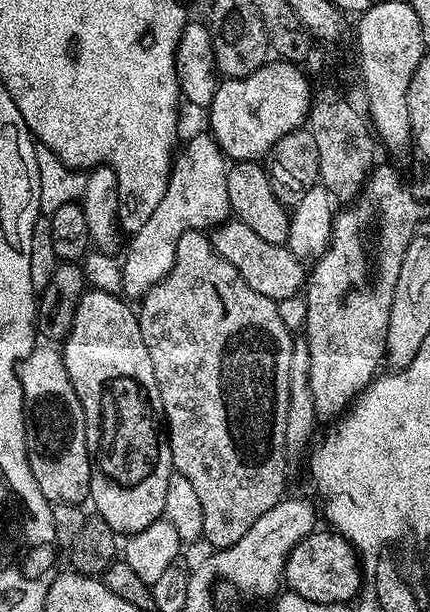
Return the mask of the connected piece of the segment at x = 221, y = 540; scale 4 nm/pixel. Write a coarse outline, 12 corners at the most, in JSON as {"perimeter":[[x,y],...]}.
{"perimeter":[[203,231],[140,299],[202,538],[286,490],[294,338]]}

